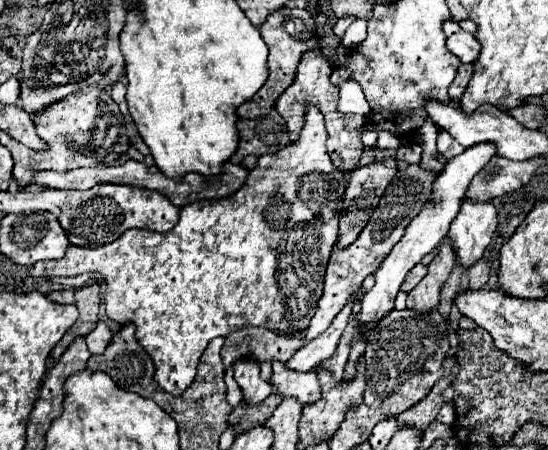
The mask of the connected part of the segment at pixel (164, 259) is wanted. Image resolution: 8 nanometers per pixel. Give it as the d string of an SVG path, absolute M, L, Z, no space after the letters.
M304 104L306 114L304 114L304 126L300 132L300 138L292 144L286 144L282 150L278 150L276 154L264 154L258 158L256 166L248 172L246 182L242 184L240 190L236 190L234 194L226 196L226 198L218 198L218 200L198 200L192 204L186 204L184 208L180 208L180 220L178 224L168 230L168 232L150 232L150 230L140 230L140 228L132 228L128 232L124 232L118 240L104 244L104 246L70 246L64 254L64 258L58 260L42 260L36 262L30 268L32 276L44 276L44 278L52 278L52 276L78 276L84 272L100 272L106 278L106 292L104 292L104 306L106 306L106 314L108 318L112 318L118 324L126 324L132 322L136 326L136 338L140 340L140 344L148 350L148 354L154 360L156 372L154 378L156 382L170 392L172 396L180 396L194 380L196 376L196 366L198 366L198 358L202 356L204 348L208 346L208 342L216 336L226 336L228 332L232 332L238 326L268 326L274 332L280 334L294 334L298 330L304 330L308 326L308 320L312 318L312 312L316 310L316 300L320 298L322 292L322 284L324 284L324 272L326 272L326 264L330 258L330 252L338 240L338 220L340 214L344 210L344 192L346 192L346 174L334 166L328 150L326 150L326 128L324 128L324 116L322 112L314 106L314 104Z

